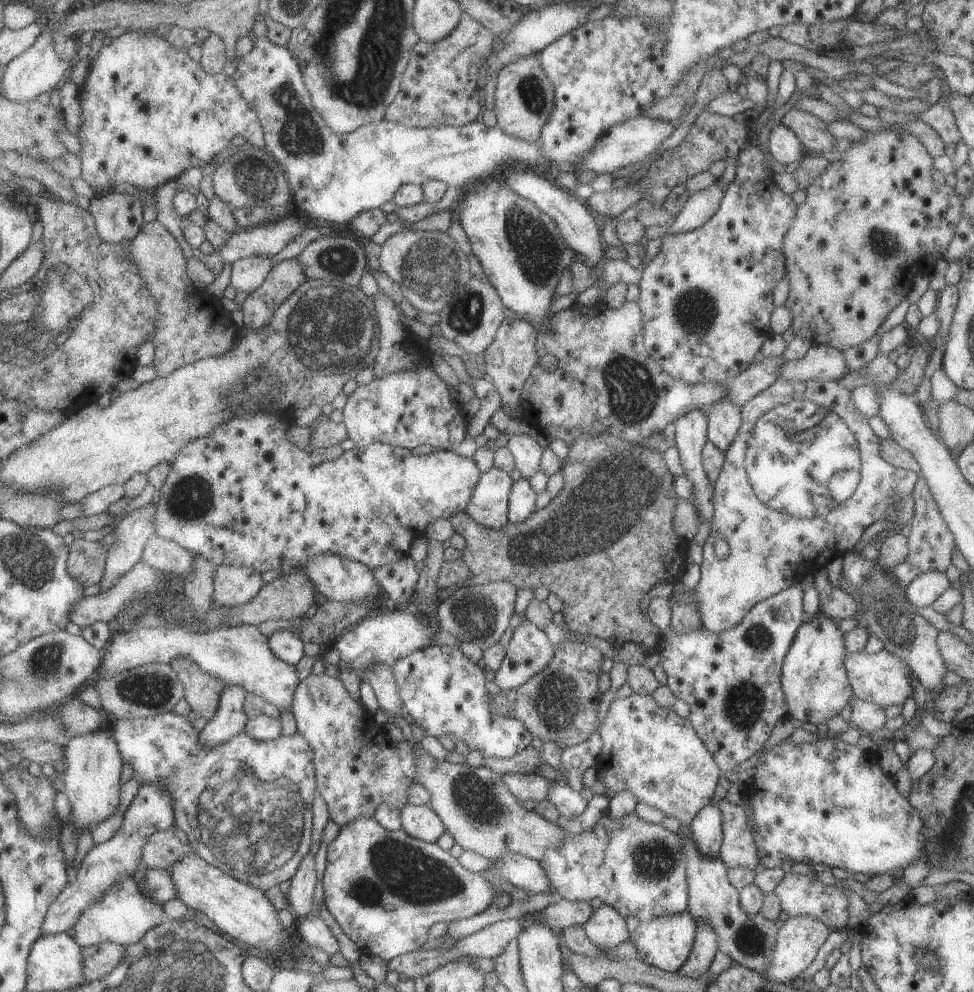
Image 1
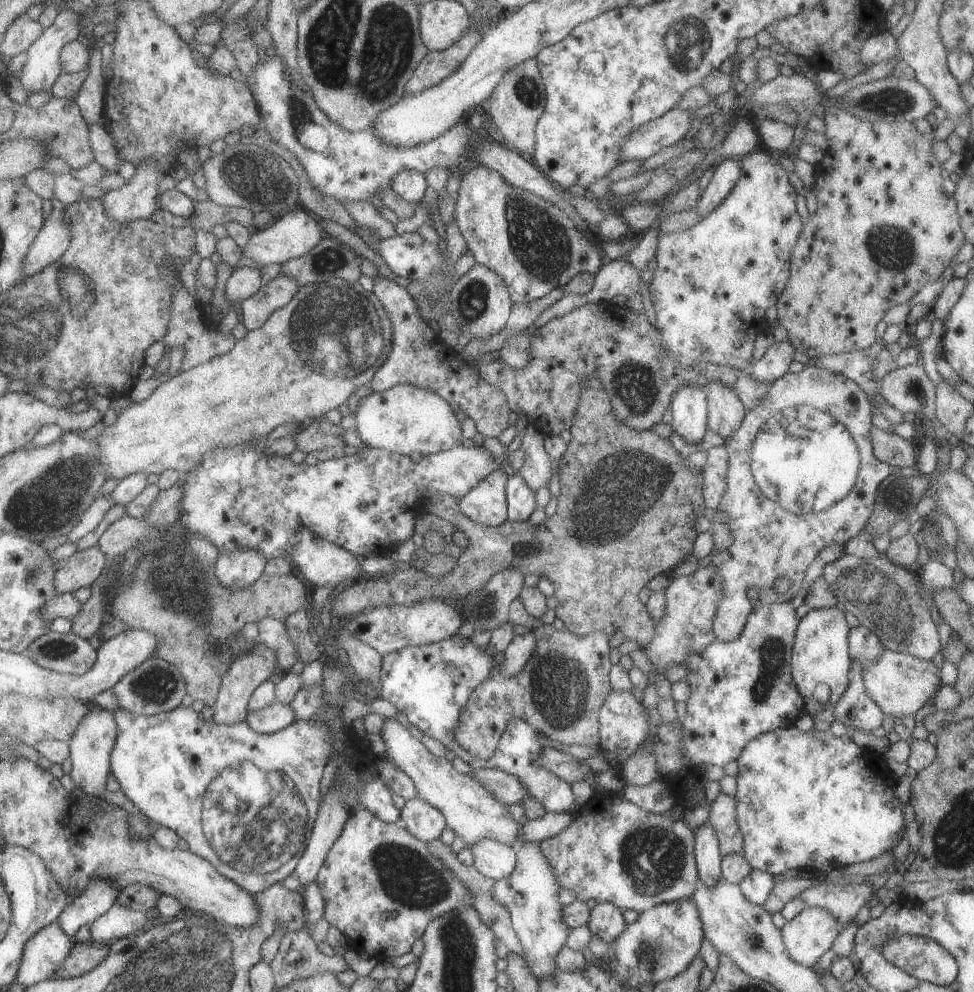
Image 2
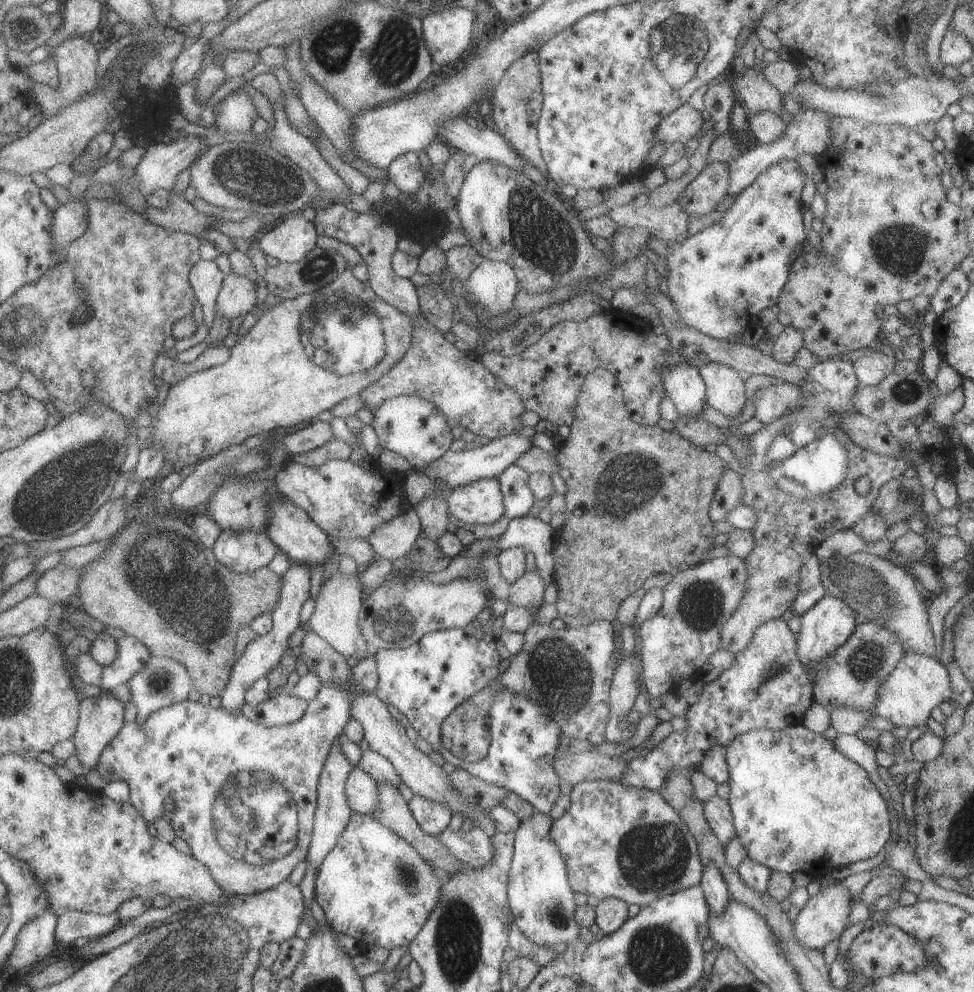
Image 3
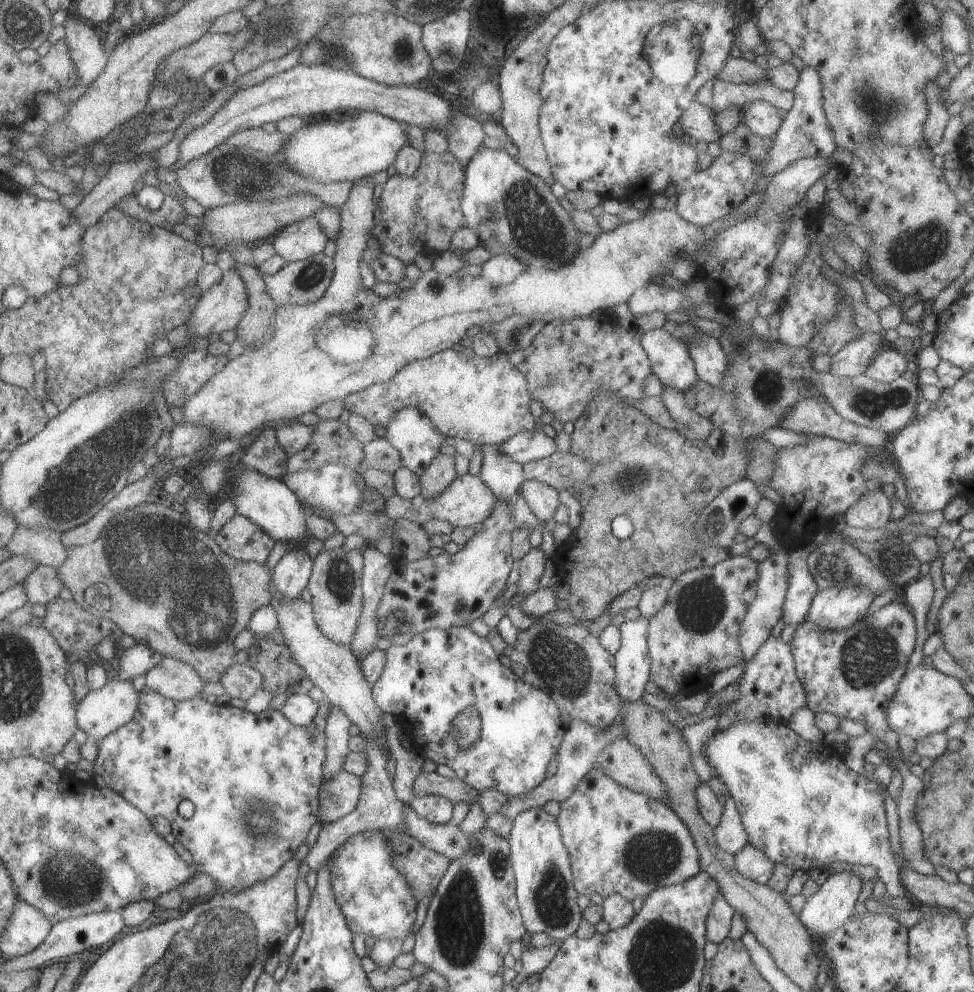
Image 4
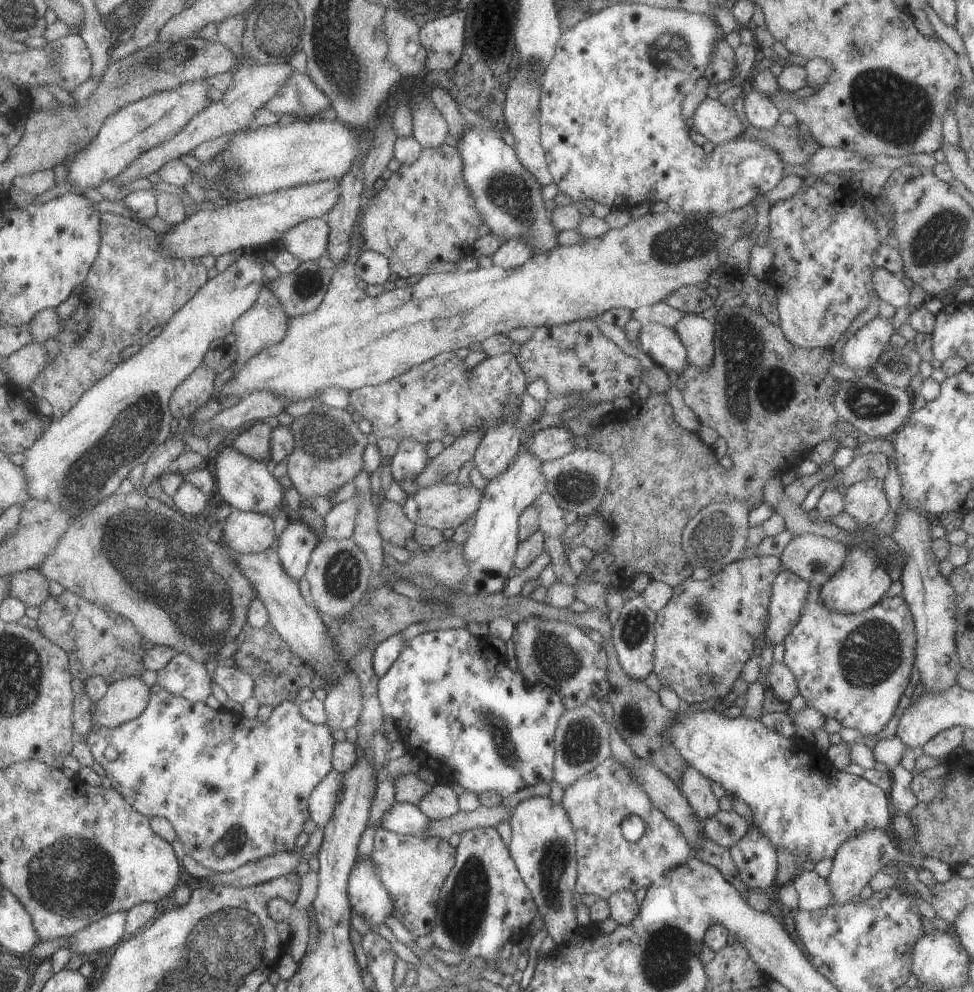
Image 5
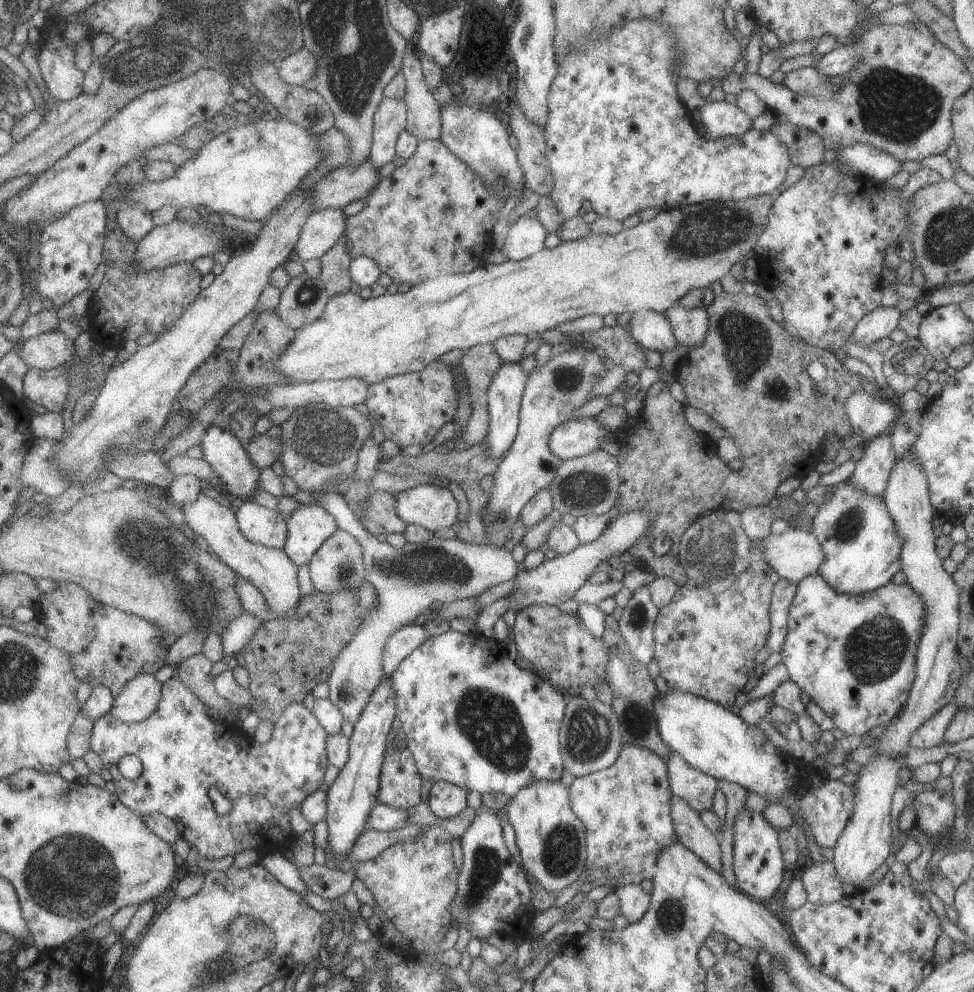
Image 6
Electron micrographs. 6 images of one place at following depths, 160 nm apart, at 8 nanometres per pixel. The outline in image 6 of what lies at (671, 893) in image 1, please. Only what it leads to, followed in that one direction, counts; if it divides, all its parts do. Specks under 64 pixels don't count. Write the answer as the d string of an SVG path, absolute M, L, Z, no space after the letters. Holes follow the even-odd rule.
M623 744L621 750L618 752L617 760L614 760L613 764L610 764L606 769L595 771L594 773L589 773L582 777L575 777L573 782L569 785L568 791L570 794L571 810L585 827L586 861L584 868L587 869L588 872L586 880L591 882L592 888L605 884L605 886L611 886L611 888L616 889L626 884L639 884L641 880L651 879L656 868L656 852L660 851L660 848L667 847L668 844L673 841L679 841L676 838L676 832L674 831L670 815L670 798L672 797L672 792L668 785L666 762L654 752L649 751L648 748L638 747L634 744Z

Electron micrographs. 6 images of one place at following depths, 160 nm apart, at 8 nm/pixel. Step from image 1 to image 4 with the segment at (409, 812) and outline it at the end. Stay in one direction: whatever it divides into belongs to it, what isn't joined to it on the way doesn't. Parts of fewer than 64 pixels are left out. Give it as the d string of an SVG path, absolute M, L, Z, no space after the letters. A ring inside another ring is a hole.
M411 796L406 803L417 816L431 824L446 824L452 820L453 805L441 796Z

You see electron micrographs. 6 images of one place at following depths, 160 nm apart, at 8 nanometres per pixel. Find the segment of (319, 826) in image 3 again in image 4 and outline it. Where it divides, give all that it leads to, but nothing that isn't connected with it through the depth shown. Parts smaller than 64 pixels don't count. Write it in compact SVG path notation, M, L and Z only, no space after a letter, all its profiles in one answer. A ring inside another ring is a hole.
M329 706L329 714L325 718L324 729L325 760L322 767L322 782L343 771L343 758L348 754L347 741L351 722L339 708Z

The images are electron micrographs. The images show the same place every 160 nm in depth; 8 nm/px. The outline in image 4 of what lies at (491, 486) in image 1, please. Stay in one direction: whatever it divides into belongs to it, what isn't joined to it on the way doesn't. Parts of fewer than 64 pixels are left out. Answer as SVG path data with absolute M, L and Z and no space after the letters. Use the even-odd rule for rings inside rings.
M466 473L463 476L457 476L441 494L431 496L431 498L425 499L418 495L409 502L407 499L393 494L384 502L384 509L385 516L391 521L395 519L407 520L407 522L410 521L422 527L429 520L441 520L448 522L451 527L477 528L493 512L495 504L497 504L497 498L485 486L481 476L479 474L471 476L471 474Z

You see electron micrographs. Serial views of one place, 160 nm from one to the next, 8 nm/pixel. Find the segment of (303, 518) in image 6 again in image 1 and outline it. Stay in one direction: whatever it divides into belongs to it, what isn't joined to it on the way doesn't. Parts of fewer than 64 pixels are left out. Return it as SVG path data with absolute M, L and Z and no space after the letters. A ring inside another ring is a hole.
M237 686L224 688L213 718L207 721L205 727L197 734L199 746L213 748L244 731L248 720L242 708L246 694L243 688Z

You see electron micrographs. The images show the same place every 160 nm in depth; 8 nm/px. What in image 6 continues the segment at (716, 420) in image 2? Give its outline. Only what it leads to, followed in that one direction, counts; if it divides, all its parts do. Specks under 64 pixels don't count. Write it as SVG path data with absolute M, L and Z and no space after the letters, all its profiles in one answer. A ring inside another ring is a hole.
M675 302L663 312L677 343L691 348L702 343L708 327L708 316L703 307L685 310Z

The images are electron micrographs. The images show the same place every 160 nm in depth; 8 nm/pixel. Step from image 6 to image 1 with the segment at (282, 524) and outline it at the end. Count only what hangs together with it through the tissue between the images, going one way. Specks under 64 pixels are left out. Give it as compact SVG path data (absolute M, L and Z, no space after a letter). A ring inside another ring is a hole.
M217 566L212 602L223 608L249 602L263 585L260 574L245 566Z

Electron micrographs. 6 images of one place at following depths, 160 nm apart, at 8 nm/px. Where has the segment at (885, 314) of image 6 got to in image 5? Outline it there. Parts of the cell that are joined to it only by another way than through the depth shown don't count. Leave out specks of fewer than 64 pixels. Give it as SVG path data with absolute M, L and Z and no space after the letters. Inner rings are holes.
M877 314L863 324L841 347L842 364L849 368L869 369L888 348L889 336L895 333L891 322Z

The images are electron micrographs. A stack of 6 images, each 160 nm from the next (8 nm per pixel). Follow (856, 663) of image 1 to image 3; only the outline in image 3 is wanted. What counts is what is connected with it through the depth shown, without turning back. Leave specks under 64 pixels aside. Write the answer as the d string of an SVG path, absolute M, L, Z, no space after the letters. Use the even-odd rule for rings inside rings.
M904 653L901 660L897 660L893 671L879 684L873 710L874 715L883 717L895 727L912 729L926 725L931 710L942 702L954 703L954 694L945 666L933 657L920 653Z

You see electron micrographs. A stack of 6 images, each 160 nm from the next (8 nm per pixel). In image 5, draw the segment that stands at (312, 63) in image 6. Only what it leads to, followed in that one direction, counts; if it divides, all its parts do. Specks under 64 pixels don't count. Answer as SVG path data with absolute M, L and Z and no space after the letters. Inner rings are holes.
M288 62L268 65L240 65L237 71L232 73L232 82L219 102L212 102L205 110L192 116L189 122L167 142L162 142L135 157L133 162L128 164L114 180L129 184L137 178L143 179L147 174L156 172L166 162L188 154L190 150L202 142L251 128L251 122L254 120L253 112L263 107L272 96L277 94L277 91L285 84L294 70Z

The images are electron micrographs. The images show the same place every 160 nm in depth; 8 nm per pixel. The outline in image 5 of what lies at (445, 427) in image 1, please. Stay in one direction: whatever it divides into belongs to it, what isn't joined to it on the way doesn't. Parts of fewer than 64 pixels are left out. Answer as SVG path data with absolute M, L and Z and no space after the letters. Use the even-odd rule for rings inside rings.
M410 438L398 443L397 450L388 467L393 480L397 482L413 479L427 464L426 445Z

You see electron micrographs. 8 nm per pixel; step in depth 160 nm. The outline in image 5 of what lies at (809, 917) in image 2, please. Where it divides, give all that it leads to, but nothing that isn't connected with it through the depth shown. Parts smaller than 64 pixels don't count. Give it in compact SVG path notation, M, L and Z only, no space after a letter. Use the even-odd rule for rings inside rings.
M869 827L868 831L861 831L845 839L831 857L832 865L828 876L826 876L828 887L832 892L832 902L829 905L840 905L850 901L851 897L858 894L863 886L871 880L871 877L889 860L910 862L905 853L894 848L892 840L889 839L885 831L875 827Z

